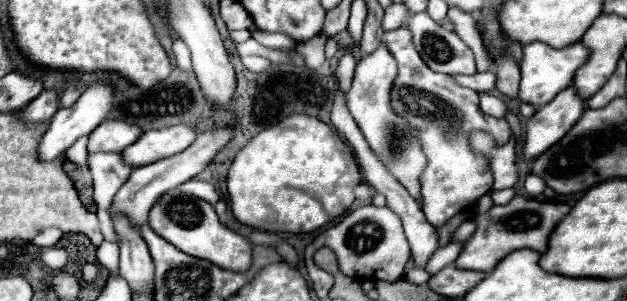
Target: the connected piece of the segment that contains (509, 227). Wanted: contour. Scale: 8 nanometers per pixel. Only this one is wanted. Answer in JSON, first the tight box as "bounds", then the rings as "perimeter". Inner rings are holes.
{"bounds":[456,196,570,272],"perimeter":[[[514,196],[508,204],[504,206],[492,206],[490,212],[476,216],[474,220],[478,222],[478,230],[474,236],[466,242],[464,250],[460,252],[456,266],[458,268],[472,268],[480,272],[492,272],[502,258],[506,258],[510,252],[520,250],[520,248],[532,248],[538,252],[548,250],[548,240],[550,234],[554,232],[556,224],[570,212],[568,204],[562,202],[542,202],[534,198],[524,198],[524,196]]]}

